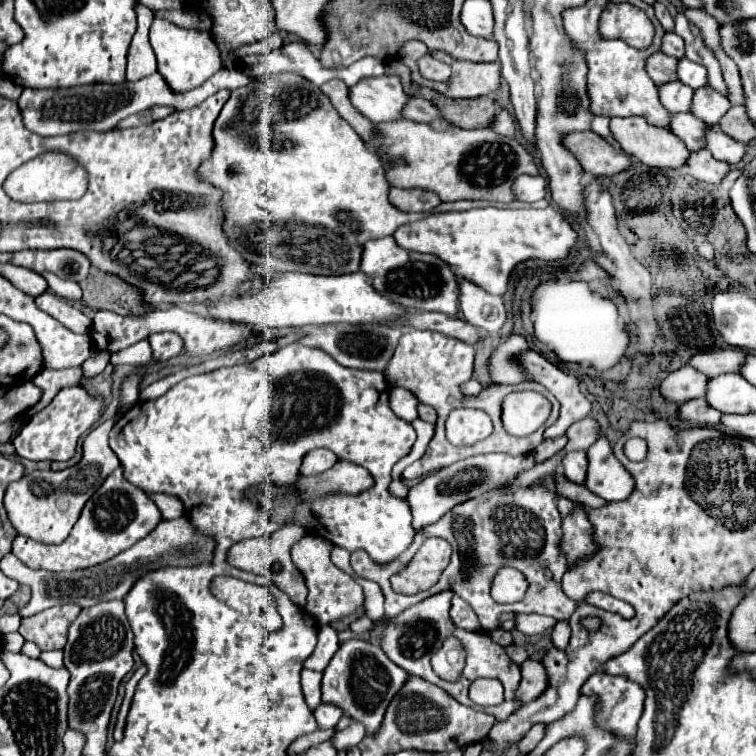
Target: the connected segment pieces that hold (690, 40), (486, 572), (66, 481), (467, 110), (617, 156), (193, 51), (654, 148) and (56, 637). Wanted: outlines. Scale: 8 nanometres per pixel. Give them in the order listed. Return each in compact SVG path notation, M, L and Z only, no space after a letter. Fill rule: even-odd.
M680 11L676 15L676 29L674 29L686 43L686 57L694 63L700 63L708 69L708 79L710 79L710 87L714 87L716 91L720 91L722 95L726 95L726 85L720 73L720 65L718 59L714 57L712 49L706 47L704 37L700 33L700 29L696 25L692 25L686 15Z
M508 483L494 487L470 501L464 501L462 505L458 505L456 509L446 513L442 517L442 521L436 521L434 525L426 525L426 529L422 529L422 531L416 531L412 549L408 549L400 559L392 561L390 565L376 565L374 561L370 561L370 557L366 557L366 553L362 553L362 549L358 549L350 555L350 565L352 565L354 573L358 577L378 583L386 597L384 621L378 623L376 629L370 633L372 645L380 645L380 641L384 637L384 629L390 623L390 619L394 619L404 609L424 601L426 597L436 595L446 589L460 591L460 597L464 597L474 607L474 611L480 619L482 631L485 632L500 628L499 618L504 611L512 611L516 615L518 613L540 613L540 615L550 615L558 621L570 619L576 605L574 605L574 601L570 601L570 597L566 597L566 593L562 593L562 575L568 571L568 563L566 563L566 555L562 555L562 551L560 551L562 515L558 513L558 507L556 507L558 497L556 497L556 493L548 491L544 485L530 485L530 487L518 489L516 493L504 493L506 485ZM428 537L442 537L452 545L452 549L454 549L452 567L448 571L444 571L440 581L428 591L422 591L416 595L394 593L390 587L390 577L412 561L414 553L420 549L420 545ZM504 565L522 571L528 581L524 599L520 599L518 603L512 603L512 605L500 605L490 597L490 581L492 581L496 569L500 569Z
M118 417L100 423L86 435L82 459L64 471L32 471L20 481L14 481L6 489L4 505L8 517L20 535L26 535L40 543L62 543L78 521L86 501L98 491L104 479L120 465L116 453L108 445L108 433L116 425Z
M390 61L386 65L386 75L398 75L401 80L404 91L410 96L418 96L428 101L432 101L440 111L442 117L446 121L450 121L452 125L460 127L460 129L484 129L490 127L498 115L498 111L502 109L496 103L496 97L476 97L476 99L448 99L440 93L427 87L420 87L413 84L411 80L410 69L404 65L396 69L396 63L402 65L400 61Z
M594 131L570 133L564 137L564 141L580 161L584 171L596 177L612 177L632 165L632 159L624 151L618 151L612 143L608 143Z
M154 19L154 23L152 23L152 49L158 59L158 73L166 79L166 83L176 93L190 91L190 89L202 85L206 79L210 79L222 67L218 47L214 45L208 31L182 29L166 19Z
M612 117L610 131L628 155L636 157L640 163L644 163L648 167L680 169L680 167L686 167L686 161L690 157L690 151L686 149L686 145L670 129L652 127L644 121L644 117Z
M70 603L50 607L38 615L22 619L20 633L26 641L36 643L42 651L62 649L66 645L66 629L74 623L74 617L78 617L78 613L80 607Z

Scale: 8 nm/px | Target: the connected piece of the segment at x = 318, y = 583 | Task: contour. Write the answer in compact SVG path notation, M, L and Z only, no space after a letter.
M304 535L296 545L292 547L292 563L300 569L300 573L306 579L308 587L308 601L306 601L306 611L320 623L320 625L330 625L334 621L340 621L344 617L350 617L354 609L358 609L364 603L362 587L344 571L340 571L332 561L330 561L330 541L324 537L316 535Z

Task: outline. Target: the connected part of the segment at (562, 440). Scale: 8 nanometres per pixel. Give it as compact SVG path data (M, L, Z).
M566 435L558 437L558 439L544 439L544 441L536 447L536 451L534 451L536 463L544 463L546 459L558 455L558 453L566 447L566 443L568 443L568 437L566 437Z

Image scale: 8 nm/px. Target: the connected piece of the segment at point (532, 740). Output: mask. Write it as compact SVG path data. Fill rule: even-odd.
M544 723L534 725L534 727L524 735L524 739L518 743L518 749L530 753L530 751L538 745L538 741L544 737L544 731L546 731L546 725L544 725Z

